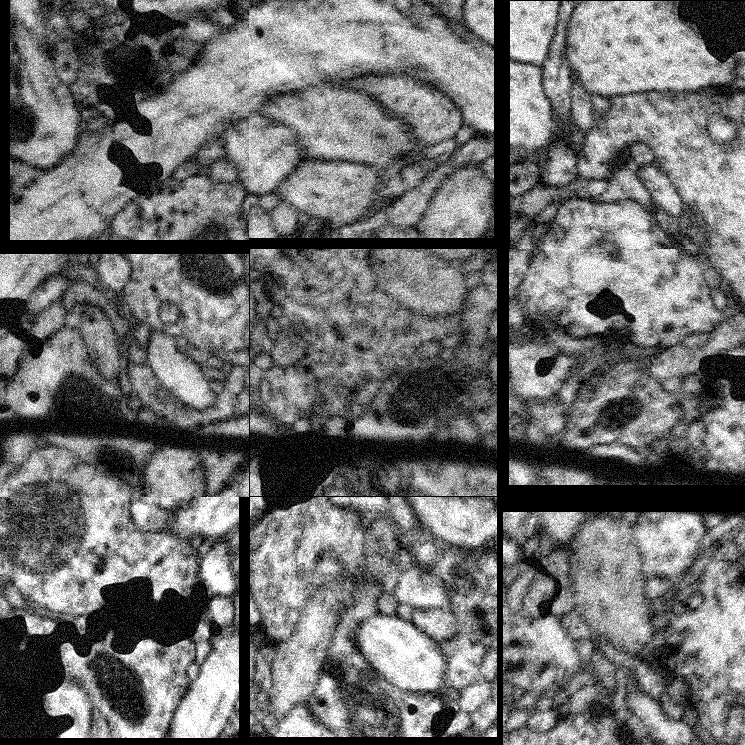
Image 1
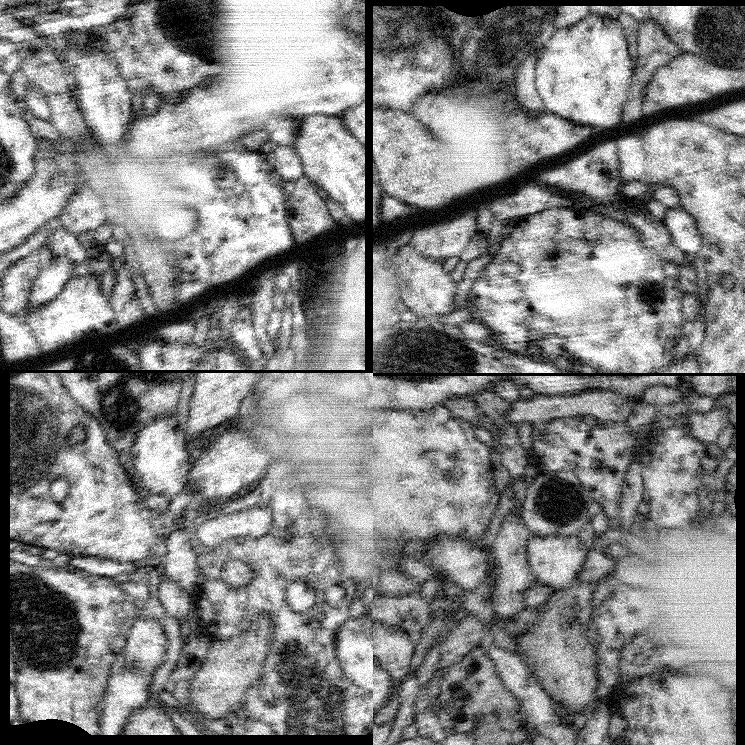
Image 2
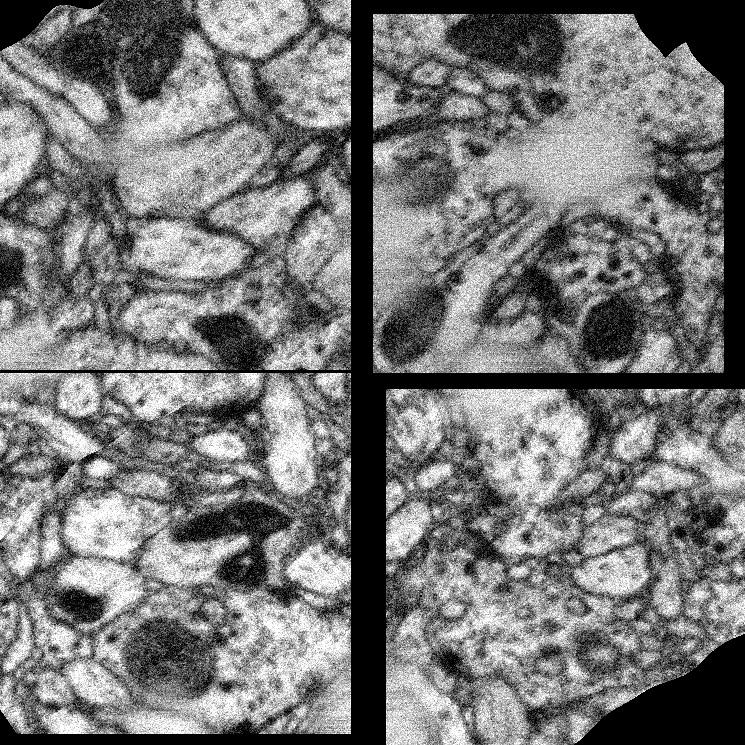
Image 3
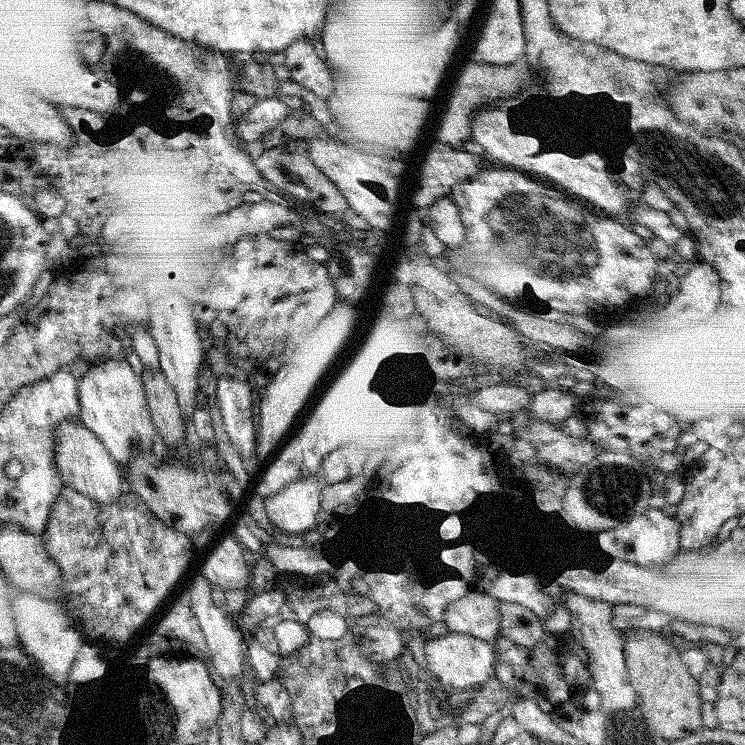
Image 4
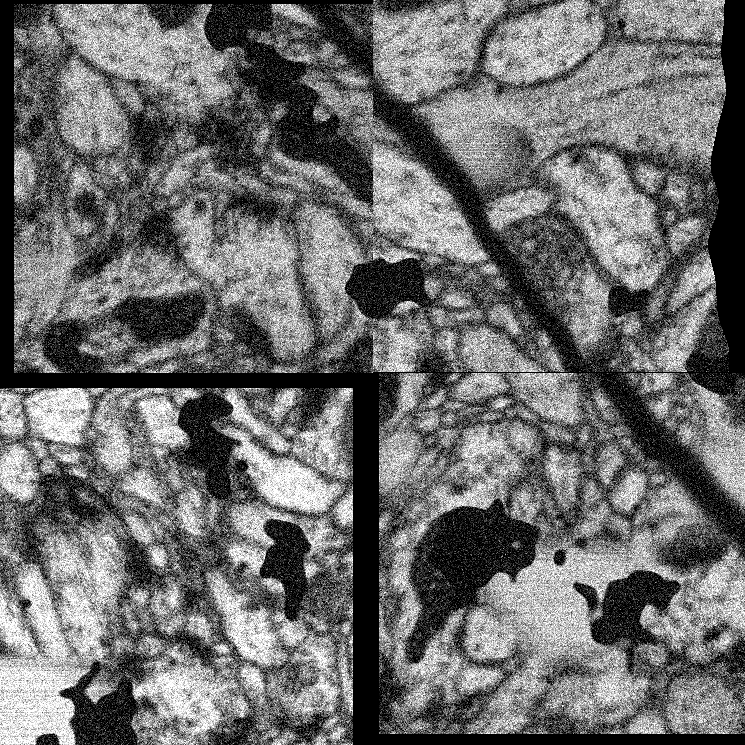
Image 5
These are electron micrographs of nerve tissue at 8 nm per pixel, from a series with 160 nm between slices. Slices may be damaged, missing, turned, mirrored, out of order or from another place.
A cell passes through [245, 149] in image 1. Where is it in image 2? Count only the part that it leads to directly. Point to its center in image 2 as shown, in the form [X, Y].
[333, 160]

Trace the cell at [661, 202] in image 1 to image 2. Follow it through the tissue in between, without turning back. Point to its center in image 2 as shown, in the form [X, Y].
[681, 224]

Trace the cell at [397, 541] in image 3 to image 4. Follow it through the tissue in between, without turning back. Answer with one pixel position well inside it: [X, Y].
[295, 511]

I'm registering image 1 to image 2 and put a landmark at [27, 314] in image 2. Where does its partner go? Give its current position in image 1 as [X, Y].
[16, 408]

